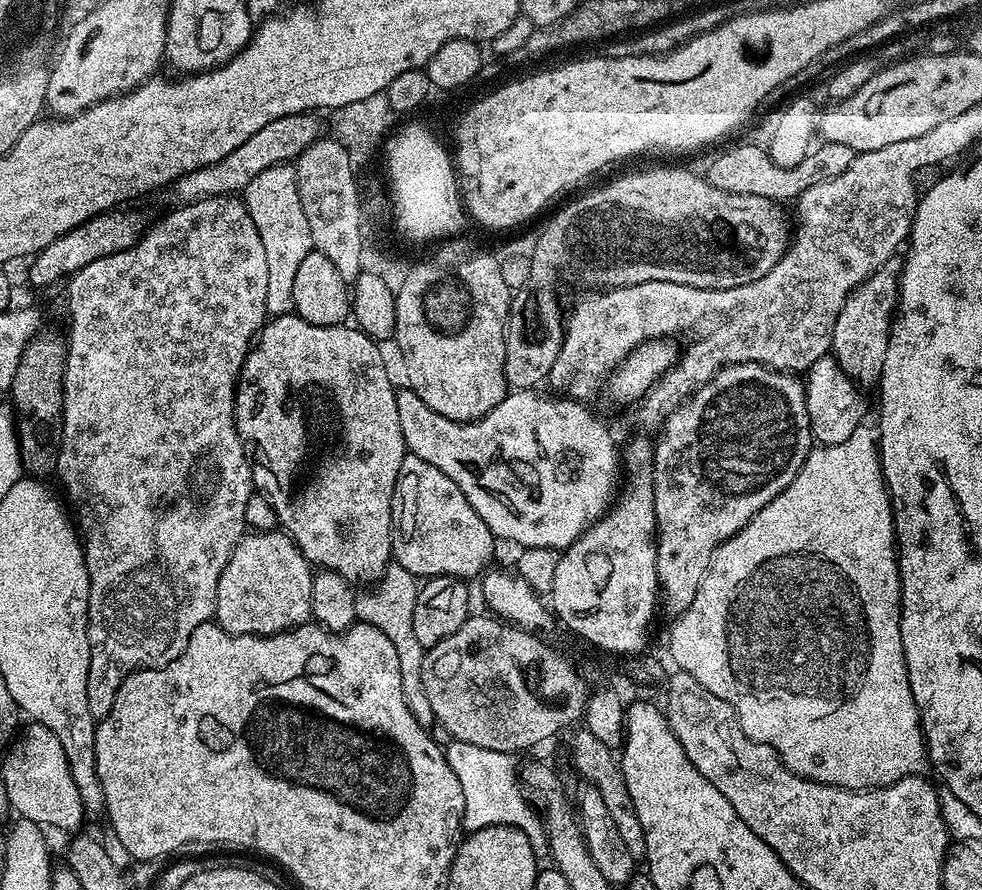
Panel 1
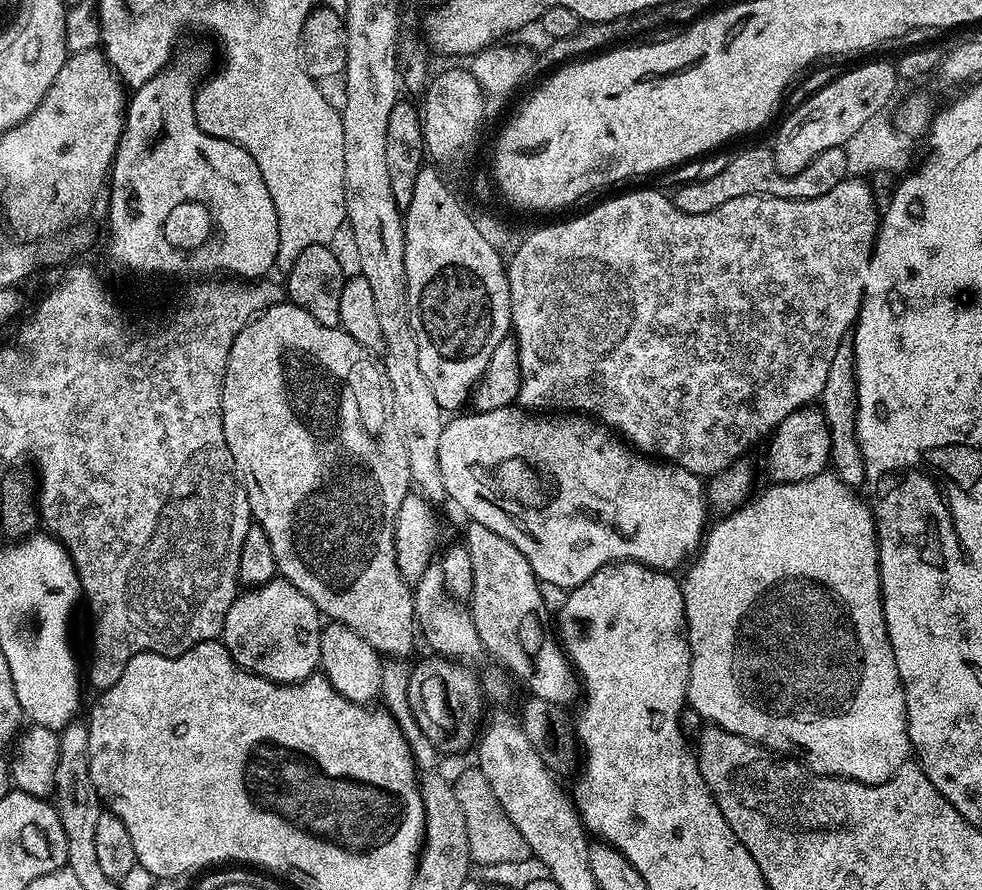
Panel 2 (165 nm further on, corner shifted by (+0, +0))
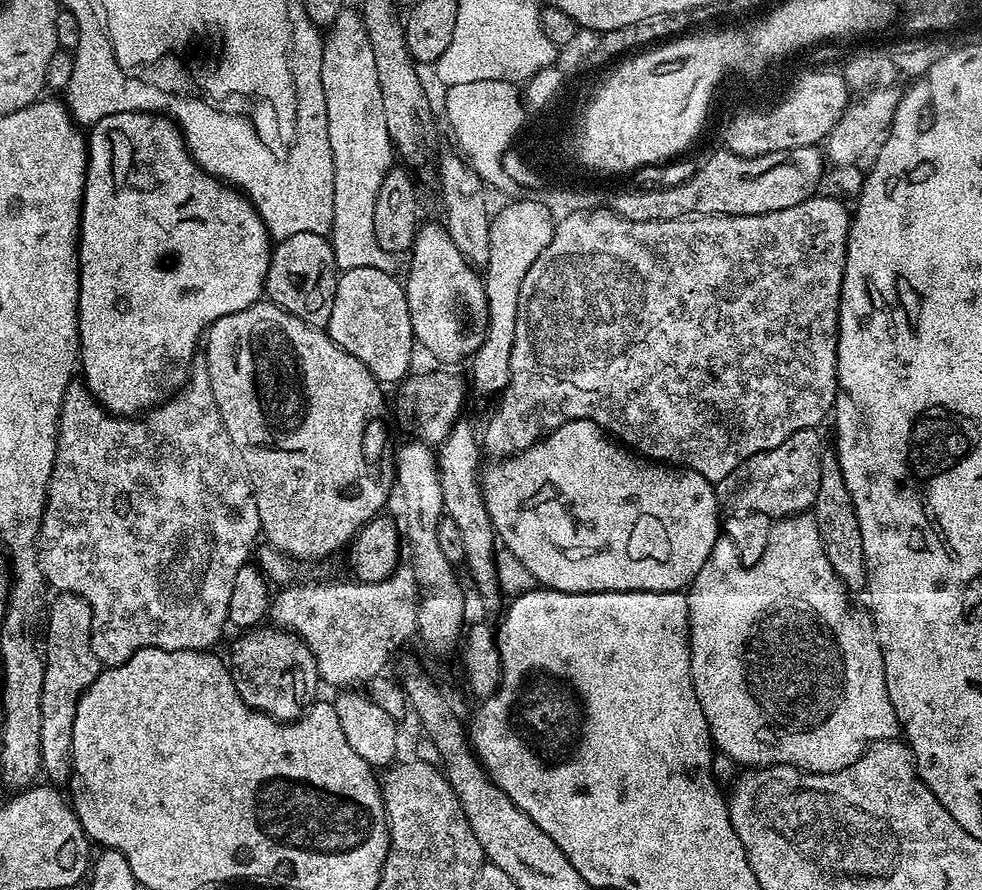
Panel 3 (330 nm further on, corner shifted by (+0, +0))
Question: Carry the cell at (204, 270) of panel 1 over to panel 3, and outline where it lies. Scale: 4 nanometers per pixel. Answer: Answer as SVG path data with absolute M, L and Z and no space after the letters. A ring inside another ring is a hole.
M202 358L193 359L188 370L188 381L181 386L179 392L175 392L170 399L159 404L158 407L152 408L149 412L145 412L135 418L126 416L113 416L112 413L106 411L105 408L95 400L91 392L83 383L73 382L68 385L64 392L64 400L60 403L60 433L56 436L56 461L54 462L54 470L50 474L50 482L48 483L48 501L44 507L44 517L40 523L40 538L38 541L38 559L40 568L44 571L44 579L49 585L56 587L57 593L69 592L70 594L78 594L87 602L92 611L92 641L94 642L94 654L98 654L101 665L113 668L122 662L126 662L126 658L130 658L138 650L143 648L161 648L162 650L201 650L211 649L211 644L216 644L220 640L220 635L223 634L224 628L229 627L228 611L230 610L230 593L234 586L234 577L238 575L238 570L242 565L249 563L248 556L257 547L256 536L261 535L260 519L258 518L258 506L256 499L252 493L252 483L248 477L246 470L246 462L242 462L242 454L238 454L238 450L234 446L234 442L230 442L230 434L226 430L226 426L222 422L222 414L218 410L218 402L214 402L214 390L210 390L210 374L208 373L208 363Z

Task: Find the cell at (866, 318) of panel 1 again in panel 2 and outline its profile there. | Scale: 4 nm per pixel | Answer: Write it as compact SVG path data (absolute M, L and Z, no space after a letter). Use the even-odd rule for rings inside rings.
M845 342L838 346L834 354L834 362L830 362L830 371L826 374L826 386L822 386L822 394L818 407L826 418L826 426L830 430L830 454L828 462L831 471L846 486L853 490L864 484L864 459L862 446L858 446L858 390L856 389L856 366L852 359L852 345Z

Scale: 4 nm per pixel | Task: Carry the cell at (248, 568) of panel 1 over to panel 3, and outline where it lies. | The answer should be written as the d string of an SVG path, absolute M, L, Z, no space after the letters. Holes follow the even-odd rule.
M257 626L237 636L230 668L242 702L276 720L291 722L303 716L317 699L318 677L314 656L299 636L275 626Z

